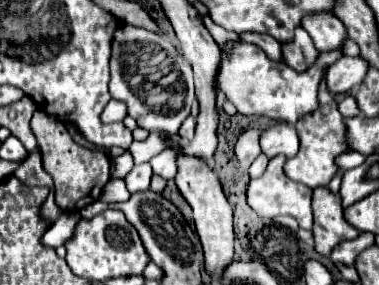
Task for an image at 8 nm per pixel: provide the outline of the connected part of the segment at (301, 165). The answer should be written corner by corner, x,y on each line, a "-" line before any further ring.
322,86
322,92
318,94
318,110
314,110
314,114
306,114
306,118
300,118
294,124
294,128
296,128
298,138
300,138
300,150
294,158
290,158
286,162
286,166
284,166
286,176
296,180
296,182
302,182
310,188
328,186
328,182
332,180
332,176
338,170
334,164
334,158
348,150
346,138
344,138
344,118
338,112
336,96
330,94

